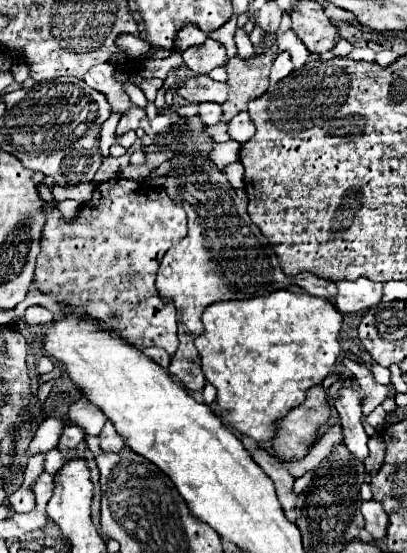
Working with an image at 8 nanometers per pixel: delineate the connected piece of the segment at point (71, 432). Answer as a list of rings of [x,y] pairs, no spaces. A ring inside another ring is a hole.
[[[68,425],[68,427],[64,427],[62,439],[60,439],[60,443],[58,443],[58,449],[60,449],[64,455],[72,457],[76,445],[78,445],[84,437],[86,437],[84,429],[80,429],[80,427],[76,427],[76,425]]]

